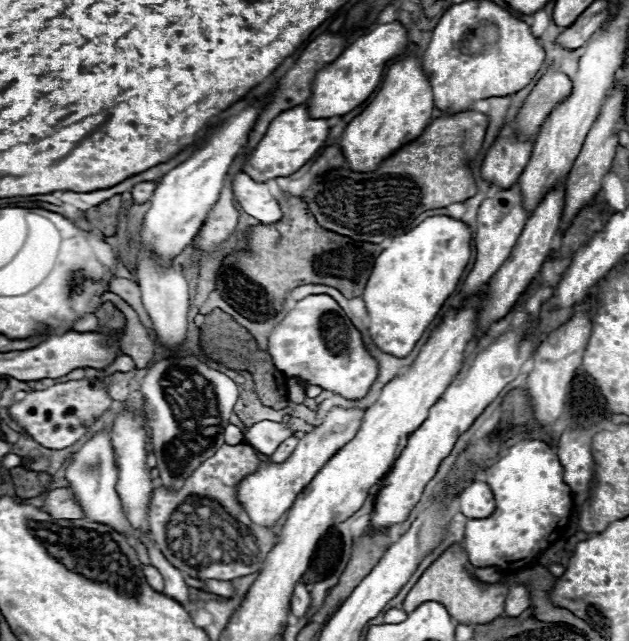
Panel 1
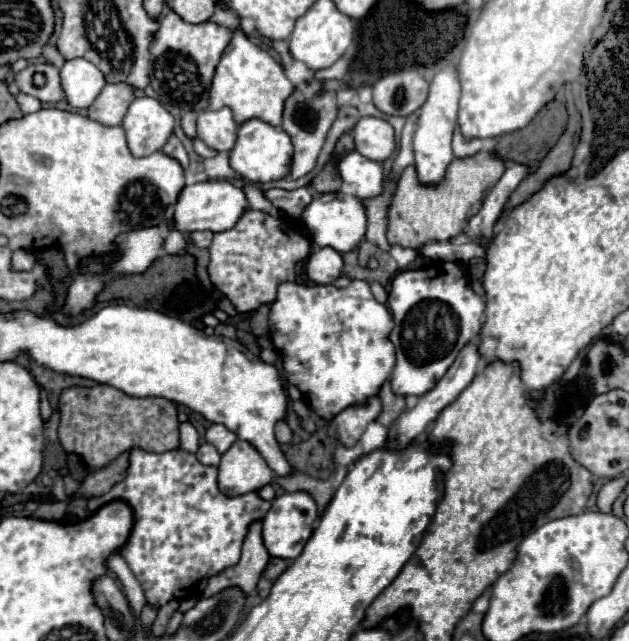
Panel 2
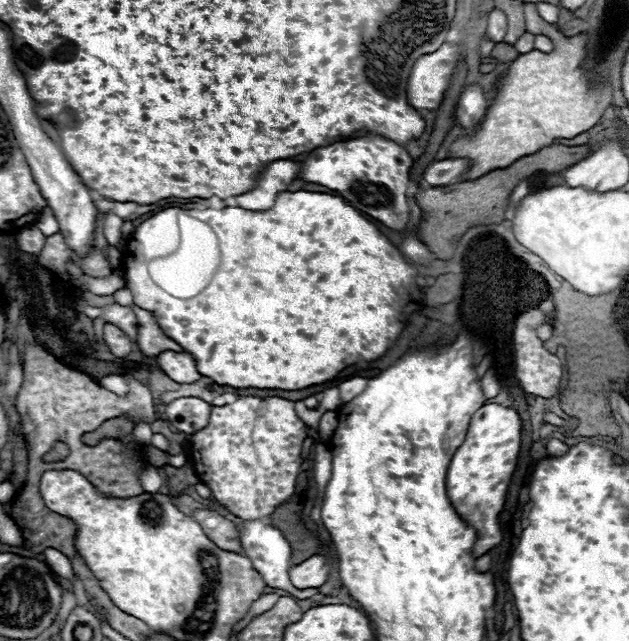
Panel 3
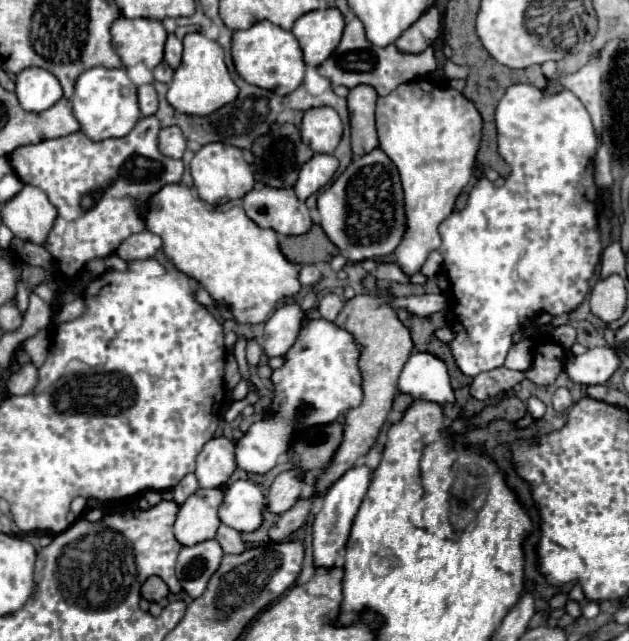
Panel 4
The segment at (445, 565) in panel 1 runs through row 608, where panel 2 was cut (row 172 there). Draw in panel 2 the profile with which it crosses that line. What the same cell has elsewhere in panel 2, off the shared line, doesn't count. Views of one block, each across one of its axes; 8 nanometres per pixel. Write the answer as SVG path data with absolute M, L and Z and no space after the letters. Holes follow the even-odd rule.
M480 152L472 158L452 160L446 178L438 186L424 188L418 184L414 168L408 166L398 180L398 188L394 192L394 200L388 210L388 230L386 230L388 244L422 250L422 246L428 244L430 240L456 238L466 230L470 216L478 214L478 208L482 208L486 192L500 180L504 170L506 166L496 154Z

